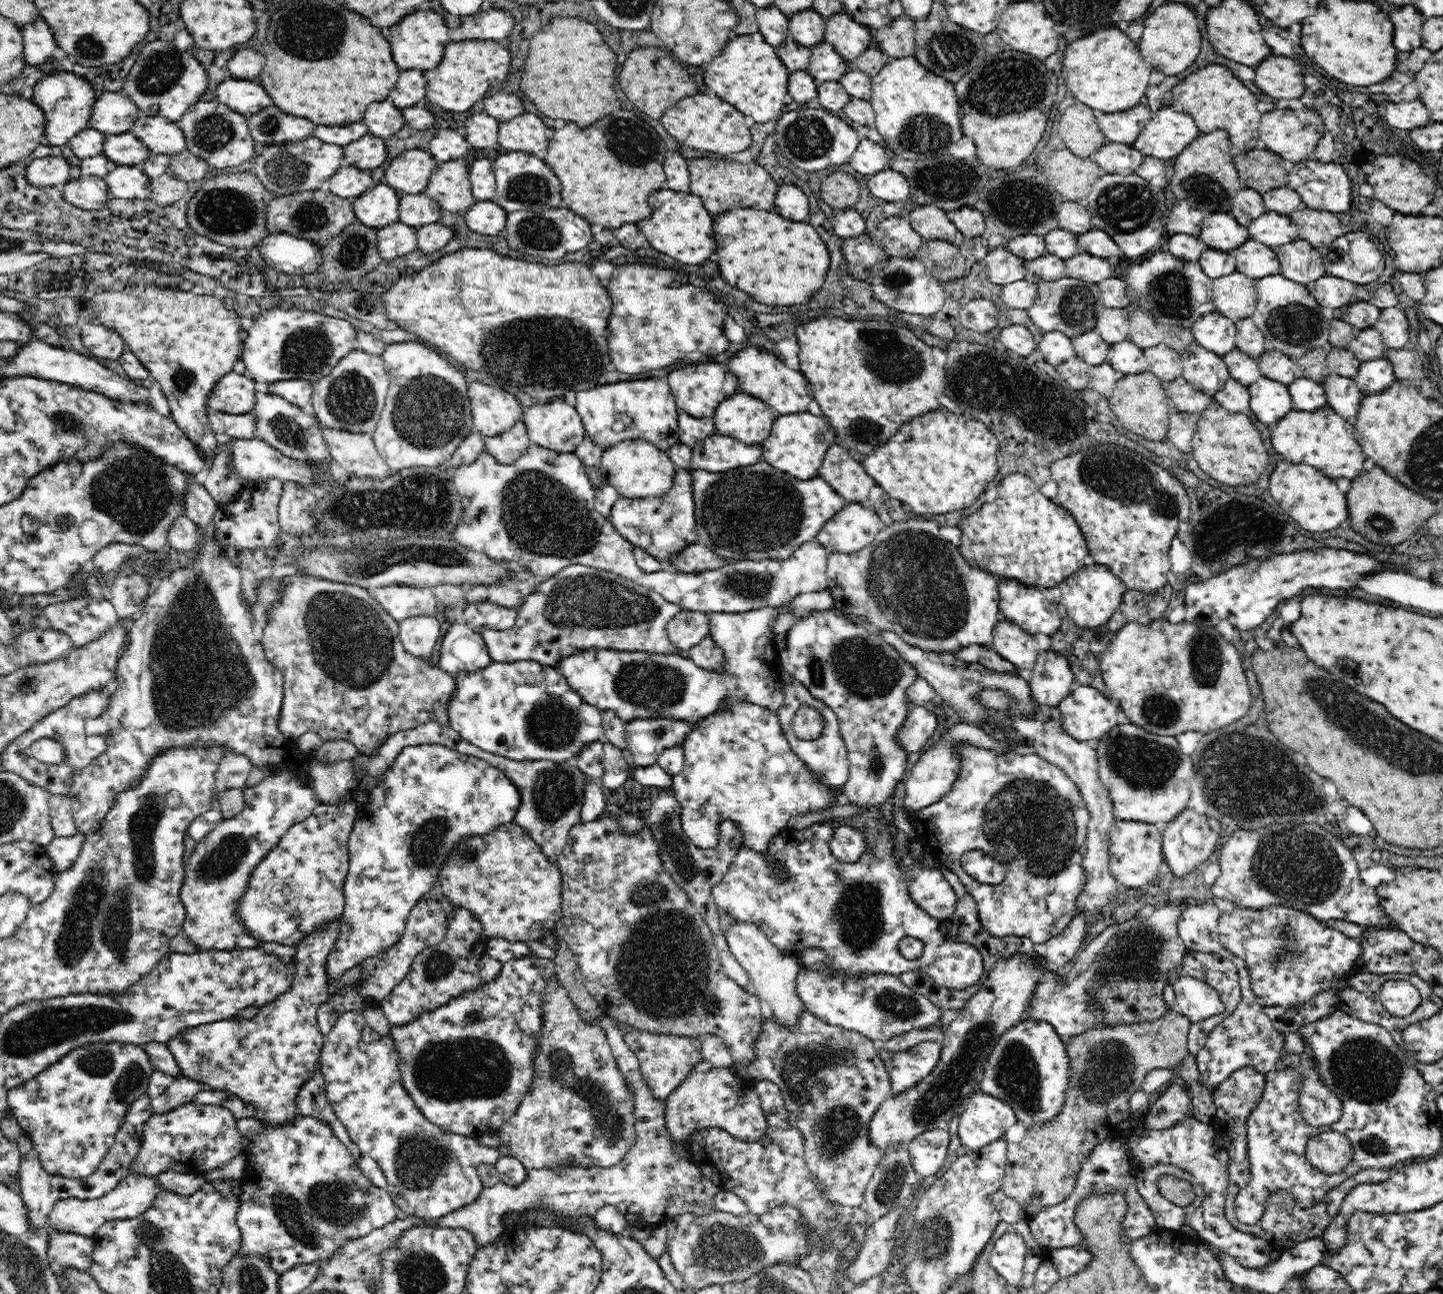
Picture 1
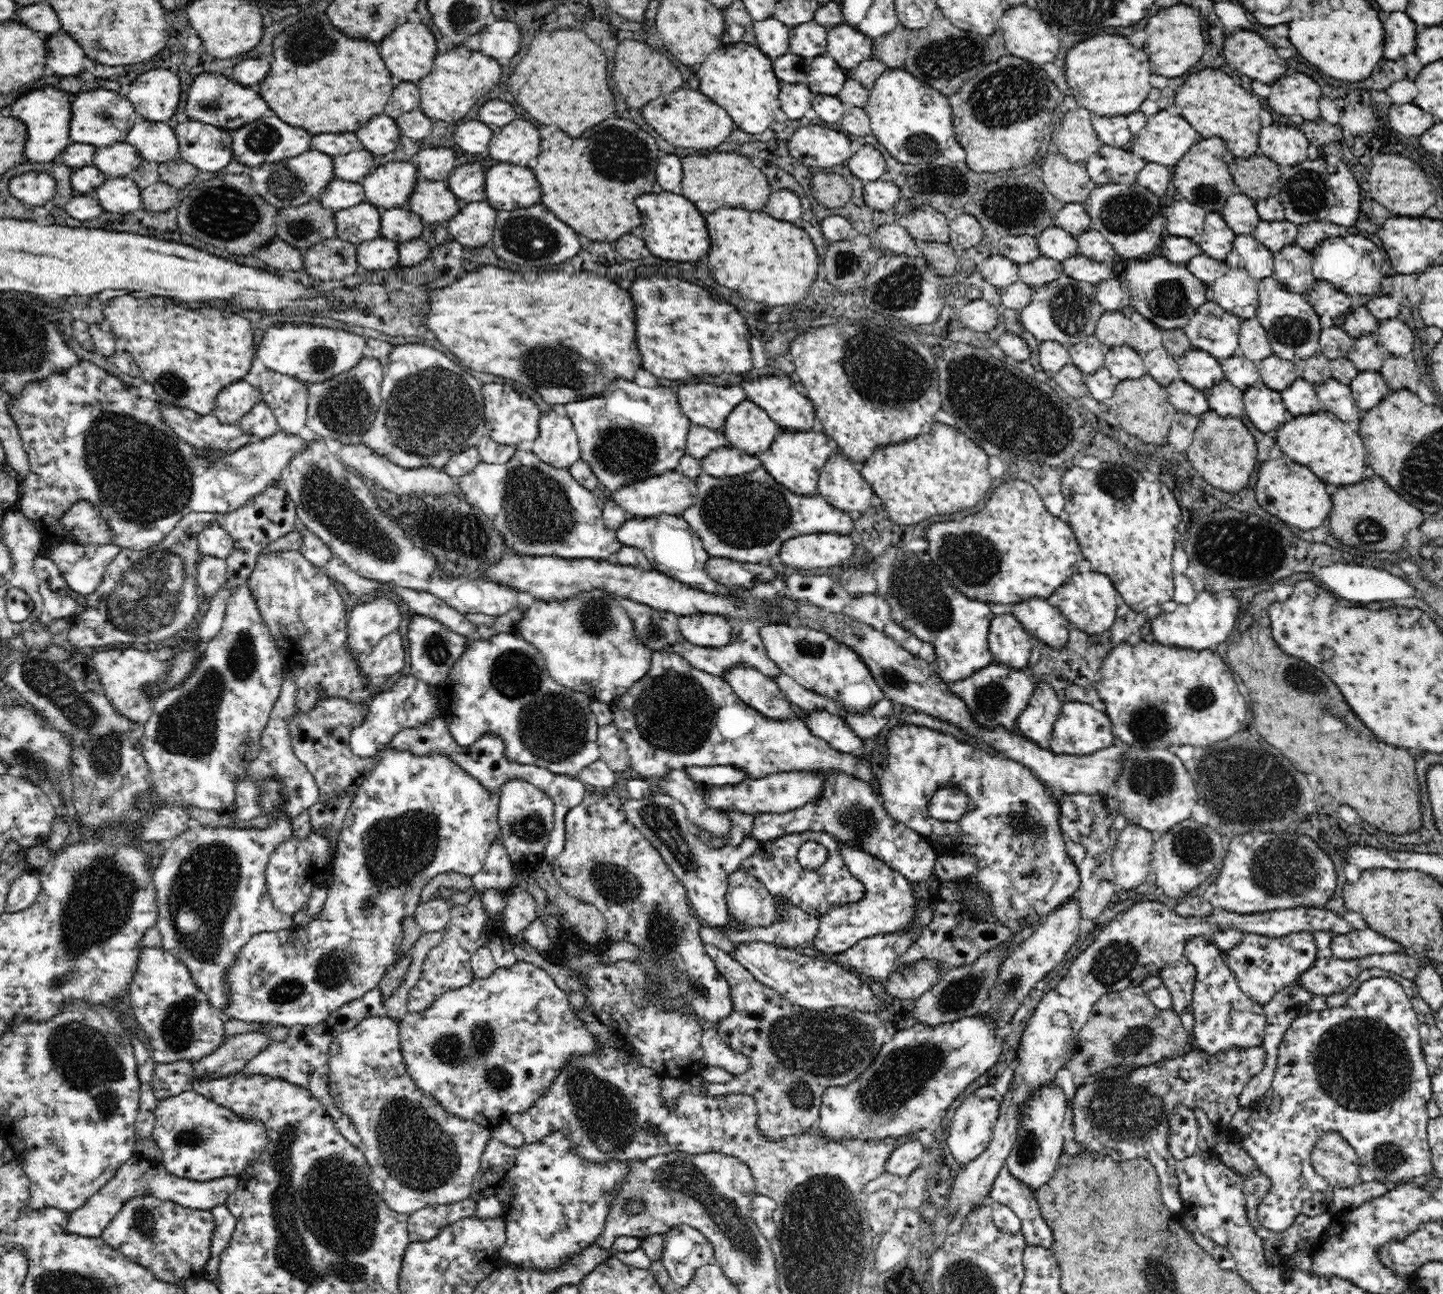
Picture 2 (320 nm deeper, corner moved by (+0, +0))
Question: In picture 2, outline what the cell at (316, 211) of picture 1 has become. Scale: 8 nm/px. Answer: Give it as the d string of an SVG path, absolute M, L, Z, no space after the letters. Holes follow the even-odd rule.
M320 202L309 203L290 208L279 209L275 216L276 235L282 241L290 243L301 252L309 246L322 242L324 239L334 239L337 236L335 212L323 207Z

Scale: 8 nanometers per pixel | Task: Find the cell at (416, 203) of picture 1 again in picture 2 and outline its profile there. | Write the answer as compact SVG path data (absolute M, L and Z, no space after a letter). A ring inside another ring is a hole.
M390 209L381 211L380 237L397 243L418 239L425 223L410 209Z

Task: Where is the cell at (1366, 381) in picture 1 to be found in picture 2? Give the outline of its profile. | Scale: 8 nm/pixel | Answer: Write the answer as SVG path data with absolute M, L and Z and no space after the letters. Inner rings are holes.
M1364 371L1352 380L1349 385L1356 405L1366 412L1377 406L1386 395L1389 395L1389 386L1379 372Z

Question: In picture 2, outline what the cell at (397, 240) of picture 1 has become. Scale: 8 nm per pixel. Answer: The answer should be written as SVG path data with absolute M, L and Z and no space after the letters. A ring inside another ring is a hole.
M374 238L357 245L356 260L367 271L388 270L398 263L397 242Z

